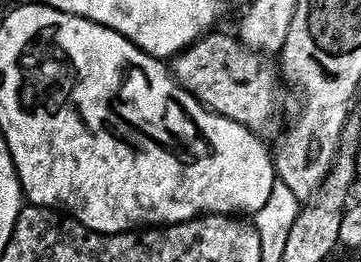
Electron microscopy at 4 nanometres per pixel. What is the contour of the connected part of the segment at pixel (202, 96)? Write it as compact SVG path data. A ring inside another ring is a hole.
M216 34L202 35L173 55L170 74L176 84L186 89L186 93L194 96L203 107L230 121L238 121L238 125L246 129L265 133L276 123L276 98L281 87L277 68L273 64L271 67L260 51L244 47L235 34Z

